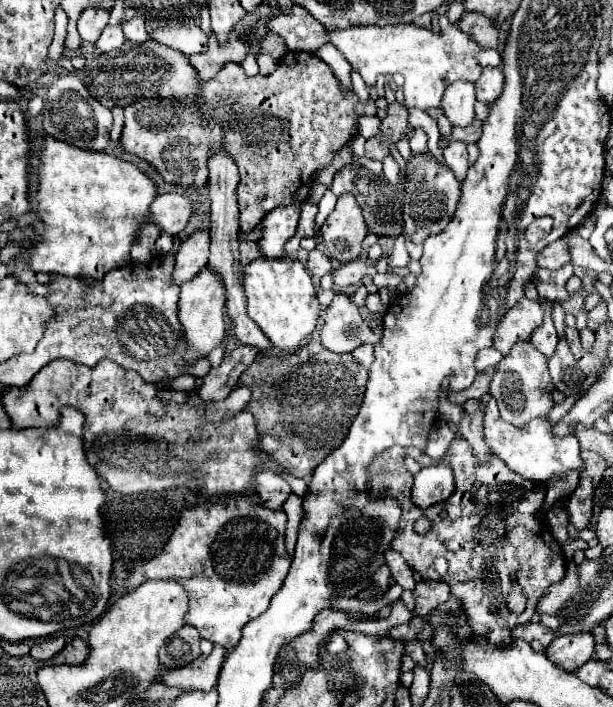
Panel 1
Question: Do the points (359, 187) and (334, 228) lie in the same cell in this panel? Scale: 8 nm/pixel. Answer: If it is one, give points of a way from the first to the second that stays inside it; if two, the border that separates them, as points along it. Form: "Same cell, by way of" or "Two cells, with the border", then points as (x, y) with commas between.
Two cells, with the border (338, 197), (344, 193), (351, 193), (352, 197), (356, 198), (360, 211), (363, 213), (368, 233)

